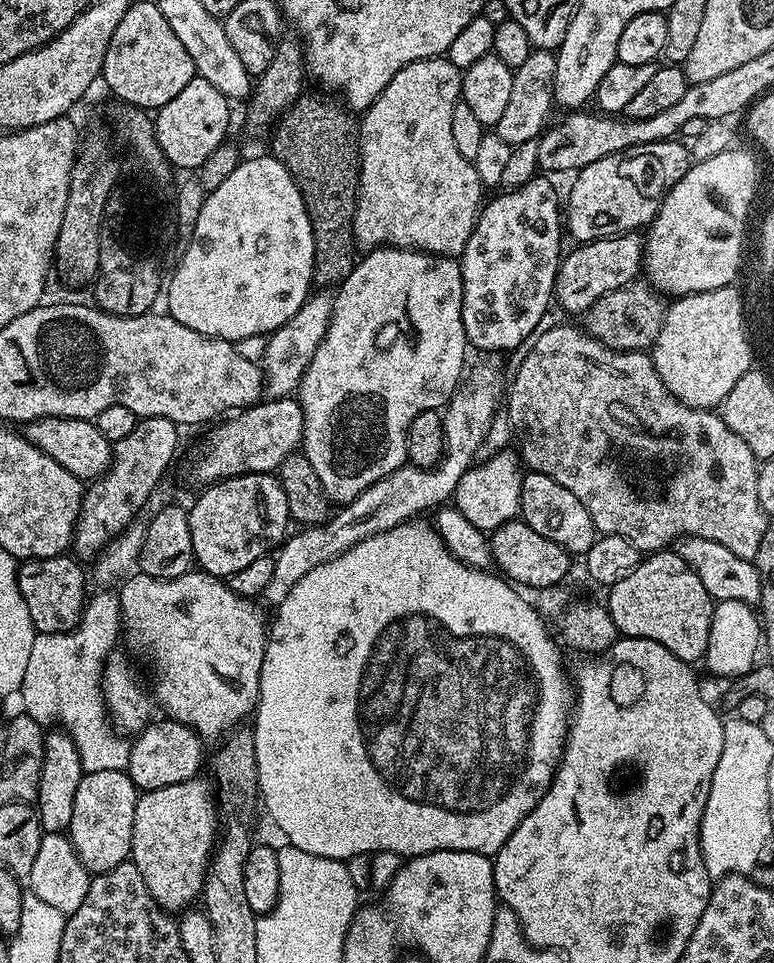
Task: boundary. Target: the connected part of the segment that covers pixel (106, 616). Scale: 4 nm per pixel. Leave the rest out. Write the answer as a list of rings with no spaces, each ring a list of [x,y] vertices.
[[[100,590],[85,603],[84,615],[71,632],[36,635],[34,646],[30,646],[26,674],[22,674],[18,700],[24,703],[23,711],[42,726],[59,726],[67,732],[74,746],[78,746],[78,758],[85,772],[123,772],[128,767],[129,741],[114,731],[100,691],[104,663],[113,655],[116,639],[122,636],[121,614],[119,591]]]

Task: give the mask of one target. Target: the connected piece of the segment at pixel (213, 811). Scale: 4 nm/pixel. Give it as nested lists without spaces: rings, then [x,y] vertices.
[[[197,778],[174,786],[162,786],[136,798],[130,860],[135,864],[138,874],[142,874],[146,890],[150,890],[161,908],[172,914],[187,909],[195,901],[192,899],[195,896],[197,899],[203,893],[204,875],[208,873],[208,861],[212,859],[212,849],[218,839],[218,805],[214,799],[213,785],[205,780]]]

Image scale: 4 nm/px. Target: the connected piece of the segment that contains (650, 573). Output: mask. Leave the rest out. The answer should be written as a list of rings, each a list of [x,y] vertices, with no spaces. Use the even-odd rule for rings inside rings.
[[[661,550],[645,555],[635,570],[622,582],[607,589],[606,607],[621,637],[646,638],[658,642],[680,660],[703,661],[712,642],[714,601],[702,586],[702,578],[694,574],[676,556],[675,551]]]

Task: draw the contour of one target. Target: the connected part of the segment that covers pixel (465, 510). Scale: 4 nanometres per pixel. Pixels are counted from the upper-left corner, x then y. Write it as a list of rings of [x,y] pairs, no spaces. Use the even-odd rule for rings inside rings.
[[[515,451],[496,452],[485,464],[479,464],[477,463],[469,468],[466,474],[462,474],[462,478],[456,487],[454,506],[464,515],[466,522],[478,526],[480,531],[485,534],[491,534],[506,521],[517,519],[520,516],[520,495],[522,494],[522,482],[524,481],[522,471],[520,472],[522,461]]]

